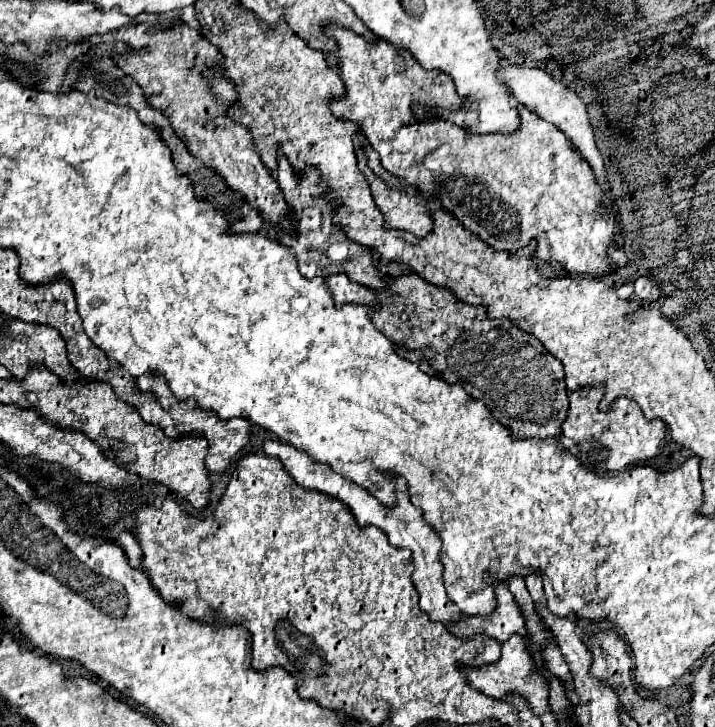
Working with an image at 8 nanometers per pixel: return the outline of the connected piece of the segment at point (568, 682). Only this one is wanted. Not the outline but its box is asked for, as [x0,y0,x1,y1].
[541,641,579,705]

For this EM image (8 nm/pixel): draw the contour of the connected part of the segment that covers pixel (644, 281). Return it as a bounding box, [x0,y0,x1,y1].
[631,277,661,303]

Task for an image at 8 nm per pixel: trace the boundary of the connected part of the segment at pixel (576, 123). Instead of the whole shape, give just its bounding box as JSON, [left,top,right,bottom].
[499,65,607,185]

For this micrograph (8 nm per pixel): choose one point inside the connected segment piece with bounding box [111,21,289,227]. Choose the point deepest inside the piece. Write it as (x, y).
(171, 72)

